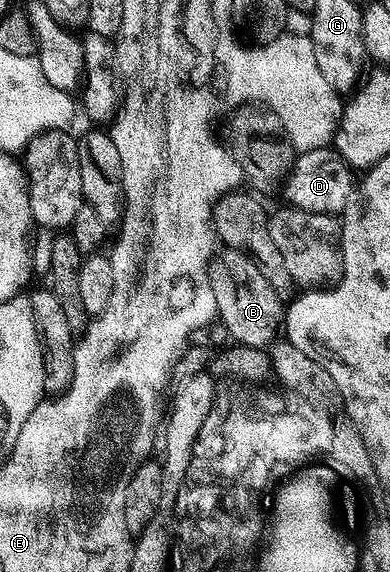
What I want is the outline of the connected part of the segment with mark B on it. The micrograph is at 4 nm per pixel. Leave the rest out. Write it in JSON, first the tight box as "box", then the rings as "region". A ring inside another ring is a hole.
{"box":[207,248,285,350],"region":[[[224,248],[211,258],[207,274],[213,287],[215,312],[218,320],[223,320],[230,340],[248,350],[266,350],[284,328],[285,301],[273,291],[269,279],[261,275],[255,260],[237,249]]]}

